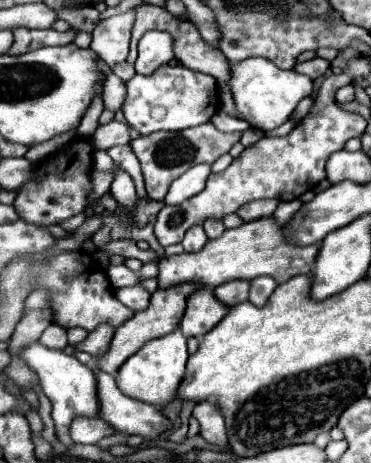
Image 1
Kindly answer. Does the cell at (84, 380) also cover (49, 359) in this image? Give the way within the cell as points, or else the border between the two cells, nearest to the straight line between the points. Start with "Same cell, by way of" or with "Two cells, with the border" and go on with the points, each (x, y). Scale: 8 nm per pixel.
Same cell, by way of (66, 375)

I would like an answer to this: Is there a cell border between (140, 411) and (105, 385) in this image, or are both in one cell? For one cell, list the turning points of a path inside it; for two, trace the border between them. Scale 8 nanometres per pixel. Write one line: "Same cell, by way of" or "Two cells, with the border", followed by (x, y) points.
Same cell, by way of (107, 387)

